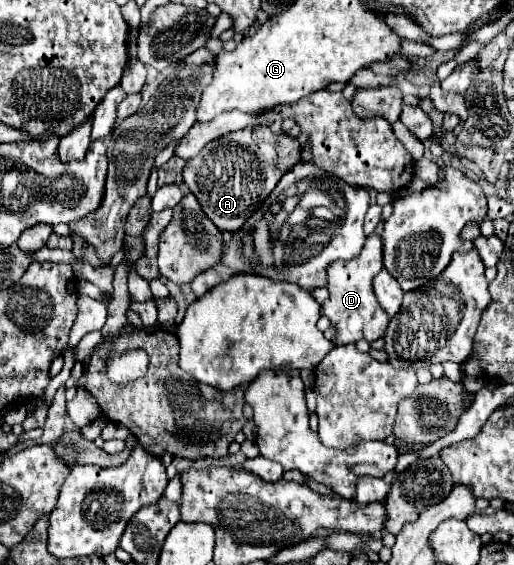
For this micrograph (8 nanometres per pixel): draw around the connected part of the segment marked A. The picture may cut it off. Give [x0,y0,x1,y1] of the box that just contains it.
[184,125,302,231]

